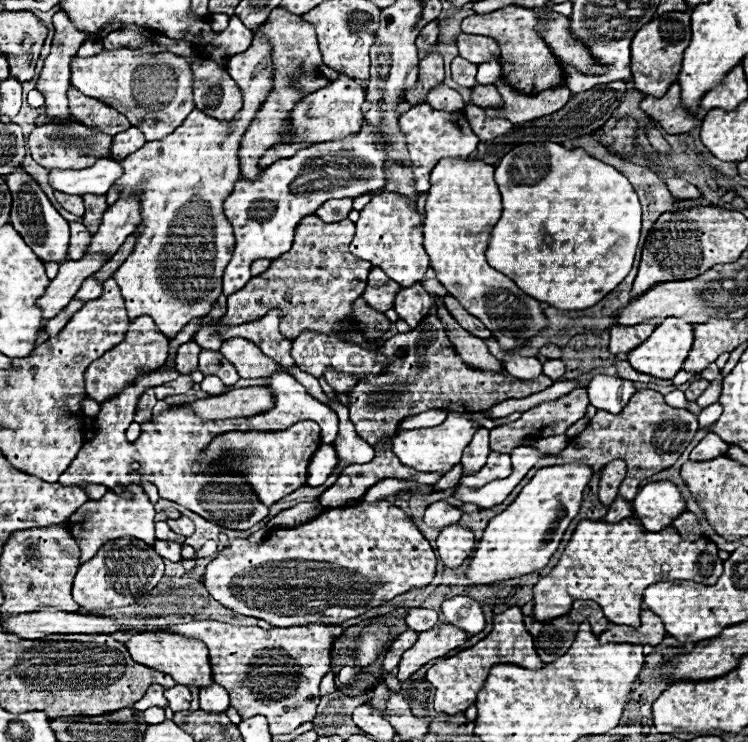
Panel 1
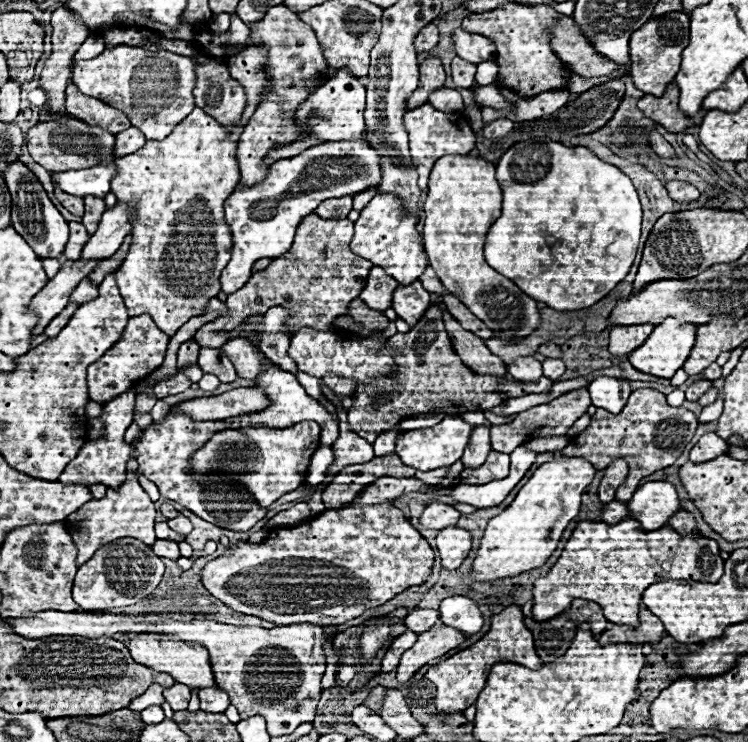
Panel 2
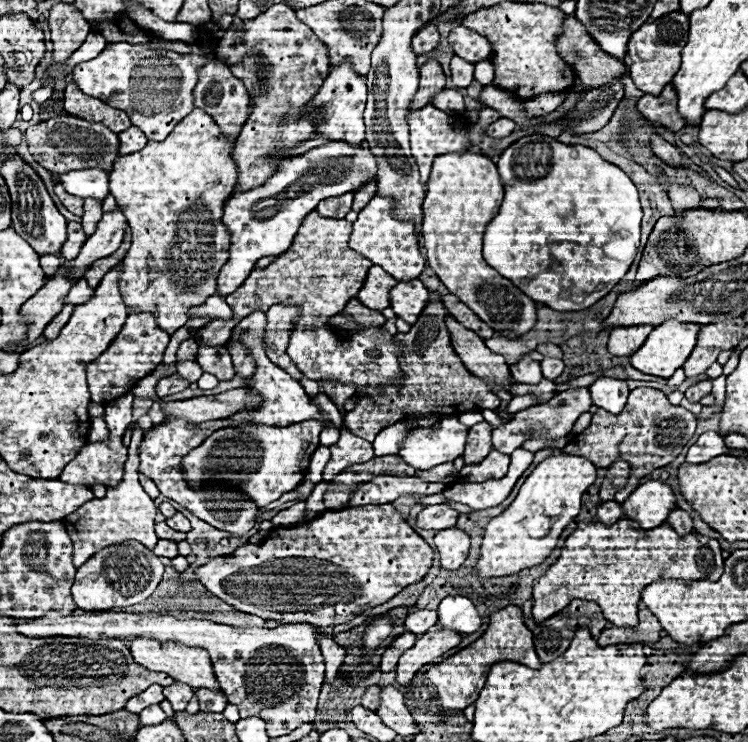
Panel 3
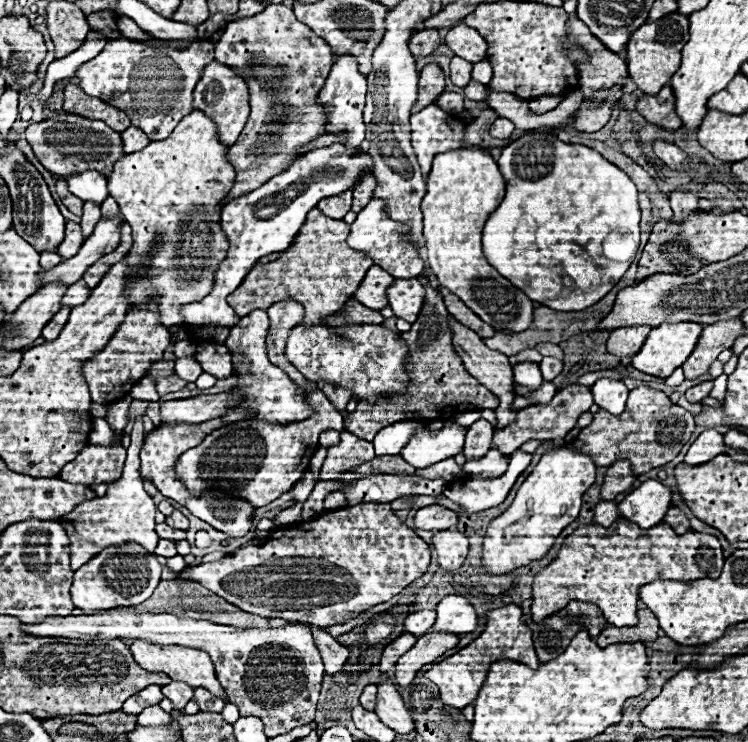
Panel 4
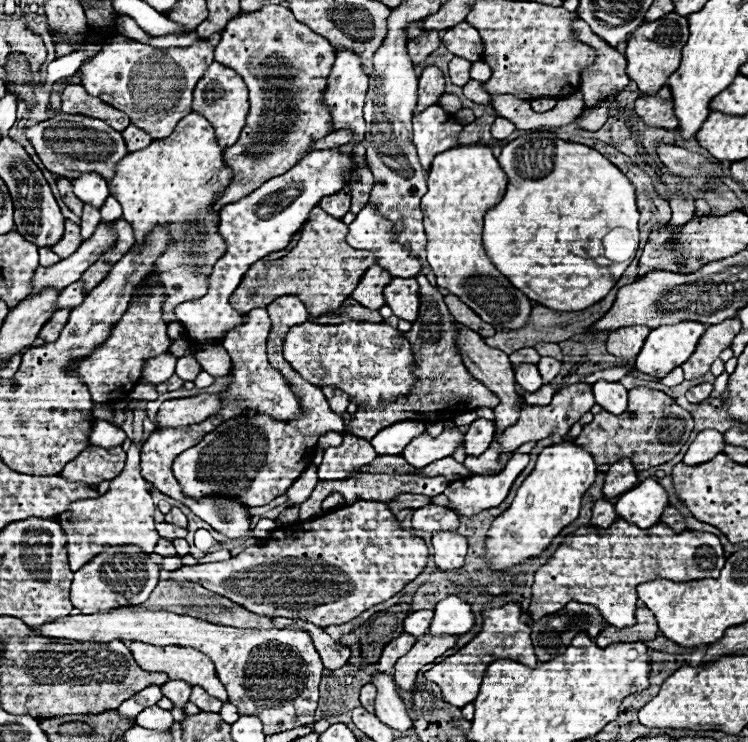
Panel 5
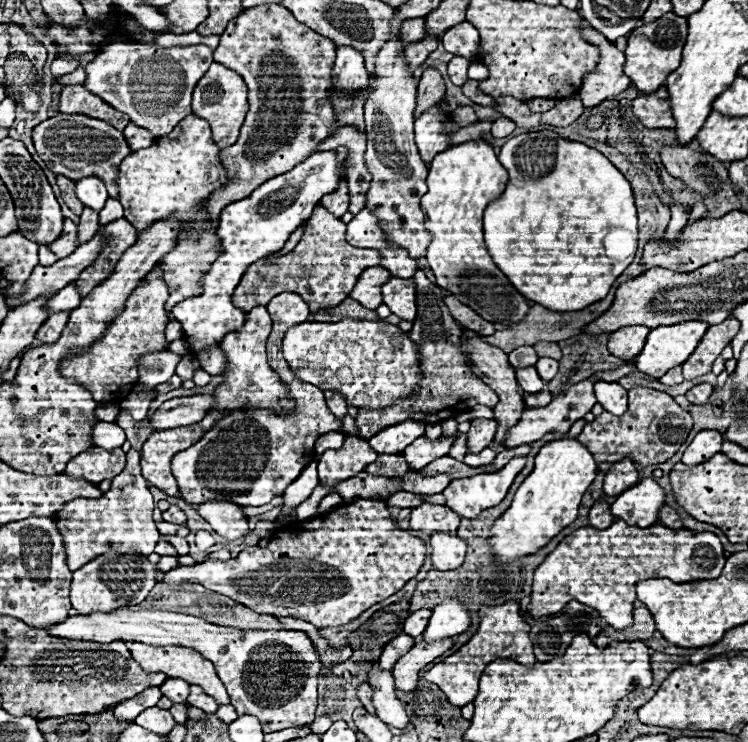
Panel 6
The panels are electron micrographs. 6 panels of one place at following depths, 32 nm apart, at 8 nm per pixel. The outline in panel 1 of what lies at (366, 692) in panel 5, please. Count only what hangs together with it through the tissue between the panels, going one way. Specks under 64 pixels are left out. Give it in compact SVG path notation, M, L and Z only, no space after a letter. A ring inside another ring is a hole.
M378 684L374 690L372 690L372 698L370 698L370 704L376 706L376 710L384 712L386 710L386 702L390 698L390 690L386 684Z

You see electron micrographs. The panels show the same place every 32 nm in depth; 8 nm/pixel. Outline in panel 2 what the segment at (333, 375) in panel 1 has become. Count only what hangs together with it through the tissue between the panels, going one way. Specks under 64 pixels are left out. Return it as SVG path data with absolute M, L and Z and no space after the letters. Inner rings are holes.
M326 374L326 376L324 376L324 382L330 386L332 392L336 392L336 398L338 398L338 400L342 400L344 396L350 396L352 390L356 388L356 382L346 380L346 378L342 378L342 376L336 376L336 374Z

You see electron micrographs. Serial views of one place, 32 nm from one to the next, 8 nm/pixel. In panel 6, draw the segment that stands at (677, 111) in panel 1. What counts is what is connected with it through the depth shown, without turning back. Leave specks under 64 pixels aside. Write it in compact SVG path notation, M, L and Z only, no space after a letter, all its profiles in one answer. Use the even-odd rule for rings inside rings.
M664 86L654 94L640 94L632 102L632 112L640 118L640 122L646 128L676 128L676 120L672 116L668 100L668 90Z

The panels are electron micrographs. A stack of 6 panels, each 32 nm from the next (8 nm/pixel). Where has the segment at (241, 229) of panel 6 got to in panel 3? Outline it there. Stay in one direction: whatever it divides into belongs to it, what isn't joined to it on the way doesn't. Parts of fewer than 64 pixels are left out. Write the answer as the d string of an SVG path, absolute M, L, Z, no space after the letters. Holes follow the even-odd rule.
M312 148L306 154L282 160L276 172L262 186L232 194L224 204L224 224L228 226L232 246L230 246L230 258L218 276L218 294L208 298L204 306L192 308L190 318L212 316L214 320L216 318L230 320L232 310L224 298L244 284L256 260L264 256L284 254L290 248L296 230L300 222L306 218L306 214L316 210L320 200L334 198L346 192L356 192L368 180L374 180L374 176L364 174L368 172L348 172L348 154L336 154L336 158L324 158L320 150Z

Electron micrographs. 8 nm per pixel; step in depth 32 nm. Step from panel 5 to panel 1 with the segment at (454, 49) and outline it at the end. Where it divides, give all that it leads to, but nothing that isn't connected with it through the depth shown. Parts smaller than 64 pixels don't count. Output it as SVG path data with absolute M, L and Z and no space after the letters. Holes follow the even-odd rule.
M460 32L456 38L456 44L458 44L460 56L470 60L472 64L482 64L482 62L490 62L490 60L500 58L498 42L494 38L488 38L488 36Z

